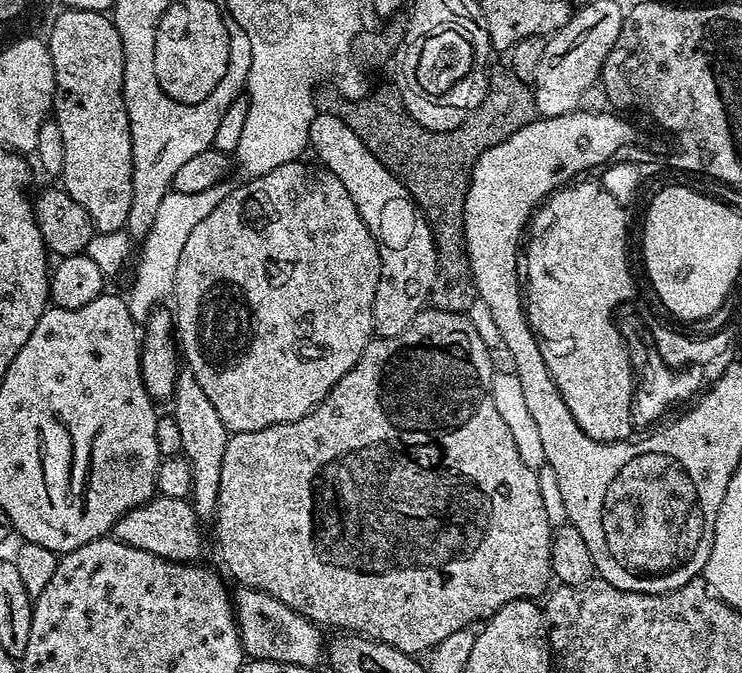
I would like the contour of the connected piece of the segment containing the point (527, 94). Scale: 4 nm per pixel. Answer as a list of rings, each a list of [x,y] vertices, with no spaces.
[[[504,70],[493,77],[491,75],[488,81],[487,95],[484,96],[479,106],[466,116],[466,121],[459,123],[454,130],[434,131],[414,122],[414,118],[404,109],[403,104],[395,95],[375,96],[375,94],[369,94],[361,100],[336,98],[336,101],[330,105],[330,111],[334,116],[341,116],[350,126],[350,130],[354,130],[354,134],[358,134],[358,138],[362,138],[363,144],[402,183],[405,180],[416,180],[416,178],[418,180],[434,180],[446,192],[460,192],[462,188],[468,188],[472,168],[482,153],[490,146],[496,146],[498,142],[505,141],[510,134],[516,133],[522,126],[532,123],[538,114],[531,85],[522,82],[511,71]]]

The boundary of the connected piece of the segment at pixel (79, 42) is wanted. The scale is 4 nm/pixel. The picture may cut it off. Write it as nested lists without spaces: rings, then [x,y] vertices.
[[[73,8],[61,11],[46,33],[56,79],[54,119],[66,146],[62,187],[90,214],[96,232],[119,232],[128,223],[132,201],[122,38],[105,13]]]

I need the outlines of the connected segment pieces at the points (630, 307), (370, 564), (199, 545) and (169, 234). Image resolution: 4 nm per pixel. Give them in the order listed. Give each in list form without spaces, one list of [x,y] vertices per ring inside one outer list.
[[[633,301],[618,305],[613,312],[613,319],[620,336],[624,338],[631,360],[634,375],[632,422],[635,427],[640,428],[656,421],[668,408],[690,397],[693,399],[703,389],[706,380],[703,365],[691,364],[685,368],[672,369],[665,364],[658,354],[651,330],[643,322],[639,307]]]
[[[429,307],[427,310],[419,312],[416,320],[410,326],[406,326],[406,330],[402,330],[402,334],[381,336],[369,340],[364,353],[357,360],[351,361],[349,368],[352,369],[349,372],[339,373],[337,382],[330,390],[330,394],[326,394],[324,401],[314,410],[310,410],[310,414],[306,414],[294,422],[282,422],[274,426],[266,426],[257,432],[231,433],[226,442],[226,454],[222,457],[222,482],[218,482],[218,502],[216,503],[216,515],[214,517],[216,544],[220,547],[220,560],[224,563],[225,568],[223,568],[223,571],[225,573],[228,571],[234,579],[240,580],[236,582],[239,582],[245,588],[262,590],[266,594],[278,598],[278,602],[290,606],[290,610],[302,614],[317,626],[329,624],[330,627],[336,628],[332,630],[343,630],[348,634],[368,636],[371,640],[377,640],[386,646],[394,646],[394,650],[402,650],[408,656],[416,656],[421,654],[420,652],[427,653],[436,644],[442,642],[444,638],[454,634],[455,631],[472,628],[475,625],[475,620],[477,622],[487,620],[506,602],[525,598],[540,598],[540,595],[543,597],[549,591],[548,580],[553,579],[550,550],[552,549],[554,525],[546,518],[546,509],[542,507],[542,494],[538,494],[536,469],[526,466],[526,462],[522,462],[522,458],[518,455],[518,446],[514,446],[514,437],[510,435],[506,422],[502,422],[502,414],[498,414],[498,406],[494,406],[494,398],[492,397],[494,367],[492,368],[492,356],[488,352],[491,352],[490,345],[482,342],[475,323],[467,315],[459,312],[443,312],[440,308]]]
[[[157,495],[122,514],[112,528],[111,535],[125,549],[133,552],[146,552],[150,556],[161,556],[163,560],[196,562],[204,552],[204,532],[200,524],[201,517],[197,516],[196,509],[188,500]]]
[[[231,179],[222,180],[219,184],[210,186],[208,190],[202,190],[202,194],[182,194],[178,191],[170,191],[166,198],[158,205],[158,214],[154,214],[154,226],[150,234],[146,234],[139,245],[140,257],[136,260],[136,269],[132,272],[132,289],[126,292],[128,309],[133,320],[137,322],[147,321],[150,313],[155,312],[157,307],[163,305],[164,295],[171,293],[176,287],[176,271],[178,270],[178,258],[182,249],[186,247],[186,238],[226,198],[231,194],[234,187]]]

